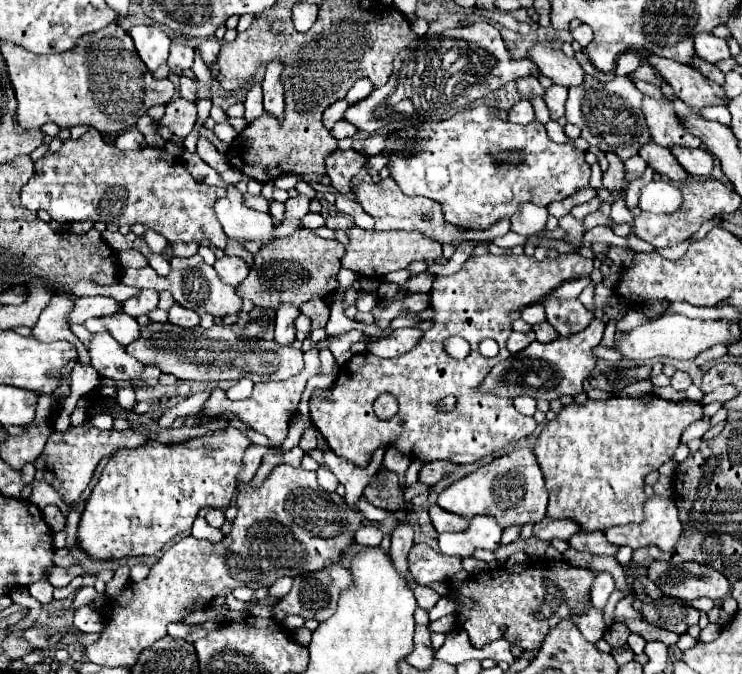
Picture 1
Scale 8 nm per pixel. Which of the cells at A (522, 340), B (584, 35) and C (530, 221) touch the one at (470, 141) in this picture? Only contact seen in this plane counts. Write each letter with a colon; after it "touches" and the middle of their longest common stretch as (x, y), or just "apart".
A: apart
B: apart
C: touches (527, 202)

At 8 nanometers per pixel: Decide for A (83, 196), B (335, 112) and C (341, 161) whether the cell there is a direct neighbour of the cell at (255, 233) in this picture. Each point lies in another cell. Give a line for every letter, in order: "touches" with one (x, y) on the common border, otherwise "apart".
A: touches (216, 215)
B: apart
C: apart

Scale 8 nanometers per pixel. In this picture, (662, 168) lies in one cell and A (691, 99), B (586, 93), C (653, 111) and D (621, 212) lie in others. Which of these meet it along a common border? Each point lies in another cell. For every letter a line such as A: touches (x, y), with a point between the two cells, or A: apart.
A: apart
B: touches (642, 145)
C: touches (660, 145)
D: apart

